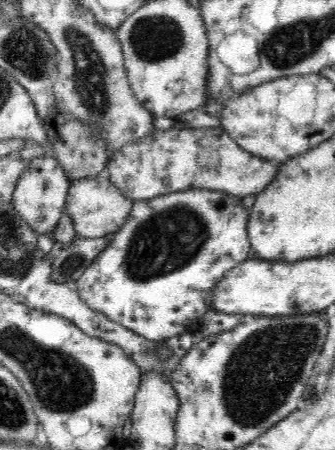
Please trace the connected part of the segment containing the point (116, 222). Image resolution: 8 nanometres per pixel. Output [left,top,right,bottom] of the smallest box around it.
[65,167,134,240]

